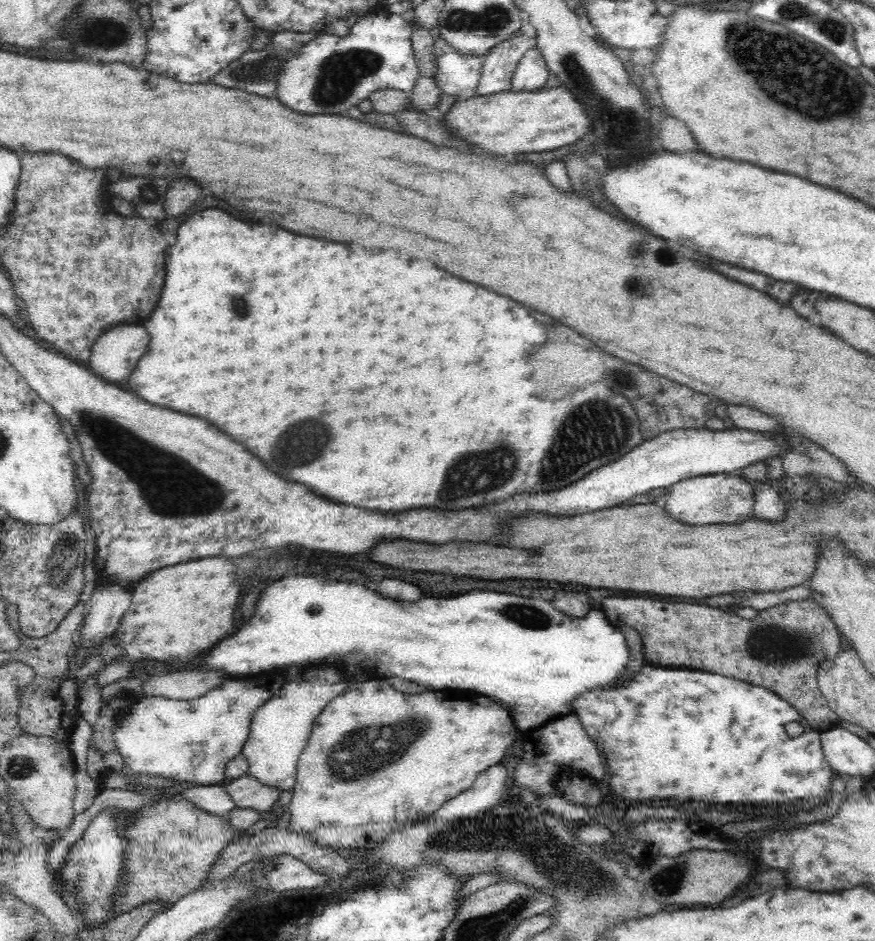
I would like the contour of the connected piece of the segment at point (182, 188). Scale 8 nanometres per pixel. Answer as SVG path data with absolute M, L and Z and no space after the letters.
M173 180L166 192L163 210L167 217L178 217L200 198L200 188L194 180Z

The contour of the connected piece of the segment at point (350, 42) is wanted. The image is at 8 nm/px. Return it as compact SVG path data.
M383 9L379 13L370 13L368 16L362 17L360 18L360 20L357 20L353 24L353 27L350 28L349 33L346 36L332 35L332 33L320 33L313 41L306 43L297 52L296 56L290 56L288 62L284 64L284 74L280 74L280 96L278 96L278 100L280 100L282 104L286 104L288 108L292 108L292 110L300 112L300 114L344 115L344 112L346 112L351 106L362 102L364 99L366 99L366 96L368 96L370 92L374 92L374 90L392 89L410 93L412 92L414 86L416 86L418 79L419 68L412 46L410 23L406 23L406 19L402 17L402 14L393 14L388 12L386 9Z

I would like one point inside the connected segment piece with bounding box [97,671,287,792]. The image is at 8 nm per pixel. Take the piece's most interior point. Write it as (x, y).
(186, 742)

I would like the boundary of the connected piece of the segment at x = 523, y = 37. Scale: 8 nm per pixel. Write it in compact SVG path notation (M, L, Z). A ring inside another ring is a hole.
M518 28L513 36L494 44L483 60L482 74L477 94L510 91L510 76L527 50L537 48L537 32L523 32Z

